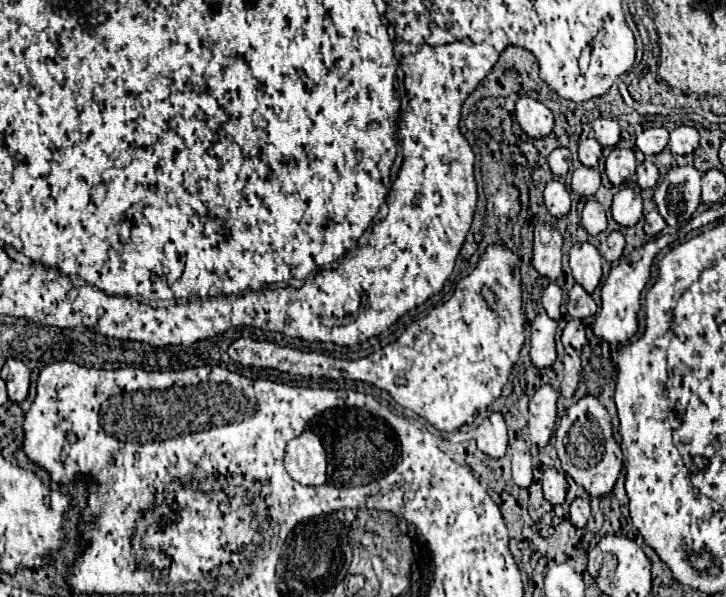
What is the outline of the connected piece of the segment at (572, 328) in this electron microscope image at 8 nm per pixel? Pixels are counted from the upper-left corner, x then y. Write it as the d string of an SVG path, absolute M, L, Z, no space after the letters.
M569 319L567 327L563 329L563 335L561 335L561 341L563 345L571 345L573 349L581 351L581 347L587 343L586 327L579 321L579 319Z

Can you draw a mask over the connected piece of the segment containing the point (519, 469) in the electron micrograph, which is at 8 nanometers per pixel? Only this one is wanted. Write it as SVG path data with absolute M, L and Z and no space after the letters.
M517 439L511 445L511 463L513 463L513 481L519 487L529 487L533 481L533 463L531 463L531 453L529 447L523 439Z

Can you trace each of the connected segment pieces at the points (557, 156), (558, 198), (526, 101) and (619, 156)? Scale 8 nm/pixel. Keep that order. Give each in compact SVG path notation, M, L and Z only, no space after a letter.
M555 149L551 155L549 155L549 167L553 171L555 177L565 177L569 173L569 167L571 167L571 153L569 149Z
M555 179L549 181L547 187L545 187L543 197L545 197L545 207L549 209L549 213L555 219L561 219L561 217L565 217L569 213L569 209L571 209L571 197L569 197L569 193L567 193L563 183L559 183Z
M525 95L519 97L515 105L515 119L521 129L533 139L543 139L553 129L553 113L541 101Z
M613 149L605 161L605 173L615 187L625 185L635 175L635 155L631 149Z

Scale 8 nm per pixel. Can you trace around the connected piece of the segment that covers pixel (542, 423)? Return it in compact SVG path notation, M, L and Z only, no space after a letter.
M543 385L529 401L529 439L537 447L545 447L551 439L557 421L557 391Z

